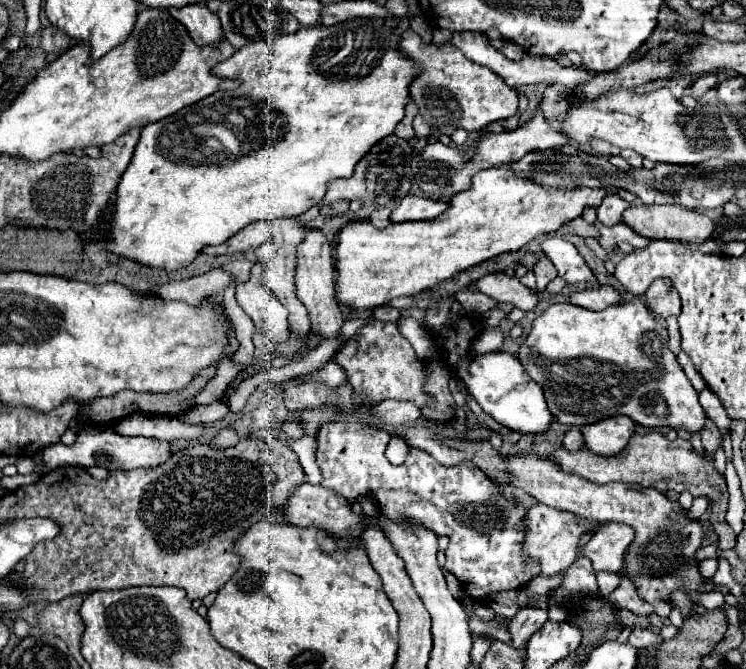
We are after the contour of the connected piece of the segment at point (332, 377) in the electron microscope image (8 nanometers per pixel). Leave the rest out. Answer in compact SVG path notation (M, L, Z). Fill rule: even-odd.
M335 358L327 360L327 364L323 368L319 368L317 372L313 372L313 378L321 380L323 384L327 384L329 388L337 390L341 388L343 384L347 384L347 372L337 364Z

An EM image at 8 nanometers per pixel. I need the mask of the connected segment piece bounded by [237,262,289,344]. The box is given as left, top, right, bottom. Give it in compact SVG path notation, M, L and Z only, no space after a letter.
M260 262L254 264L249 282L237 286L237 302L255 322L255 328L263 338L271 340L273 344L281 344L289 340L287 310L273 296L273 292L269 292L269 288L261 284L263 270Z

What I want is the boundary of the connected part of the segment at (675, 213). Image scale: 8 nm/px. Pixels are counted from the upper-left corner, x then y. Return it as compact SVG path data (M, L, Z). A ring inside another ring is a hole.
M633 204L623 212L623 222L629 224L635 232L639 232L645 238L667 238L667 240L679 240L679 242L691 242L691 244L703 244L713 234L713 222L695 210L679 208L679 206L645 206L645 204Z

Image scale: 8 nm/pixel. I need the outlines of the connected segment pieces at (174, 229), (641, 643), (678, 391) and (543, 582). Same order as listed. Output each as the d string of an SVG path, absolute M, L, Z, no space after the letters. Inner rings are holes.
M359 18L359 20L347 20L341 22L337 26L329 26L329 28L301 28L295 34L289 36L281 36L279 40L275 40L273 44L267 42L257 42L257 44L249 44L241 50L237 50L231 58L227 58L225 62L217 64L213 68L213 72L217 72L217 76L221 78L231 78L231 80L239 80L243 84L243 96L241 92L235 90L225 90L225 92L215 92L191 106L185 108L185 112L189 112L189 116L181 116L181 110L175 112L173 116L161 118L153 124L147 124L141 128L141 138L139 144L136 145L133 158L129 168L125 170L121 184L117 186L117 204L115 204L115 216L111 222L111 246L115 254L137 260L141 264L149 264L155 268L165 268L165 270L179 270L183 266L187 266L189 262L195 260L195 256L203 250L203 246L207 244L223 244L225 240L229 240L233 234L237 234L241 228L245 228L247 224L255 222L255 220L277 220L277 218L289 218L289 216L299 216L305 210L309 210L313 204L317 204L325 190L327 190L327 182L333 178L349 178L353 174L355 164L361 160L361 156L365 156L365 152L369 152L369 148L373 144L377 144L381 138L393 134L395 126L403 120L405 116L405 104L409 100L409 84L411 80L417 76L417 66L399 52L399 24L393 18L383 18L383 20L373 20L371 18ZM247 126L249 126L249 144L241 142L239 138L247 138ZM235 140L239 142L239 148L233 146ZM233 146L233 160L215 160L219 158L219 150L223 148L231 148Z
M633 628L629 634L629 644L635 648L649 648L653 644L661 644L661 634L655 634L651 630L641 630L641 628Z
M641 300L609 306L601 312L575 304L551 304L533 320L531 332L521 342L517 358L523 368L533 364L533 380L549 390L549 410L557 422L587 426L597 420L625 414L641 426L669 426L685 432L701 432L707 414L699 404L699 392L691 386L675 354L667 348L667 326L657 320Z
M559 574L557 576L549 576L549 578L537 576L531 584L525 586L525 592L527 592L527 596L549 596L551 590L555 586L559 586L559 584L561 584L561 576Z

